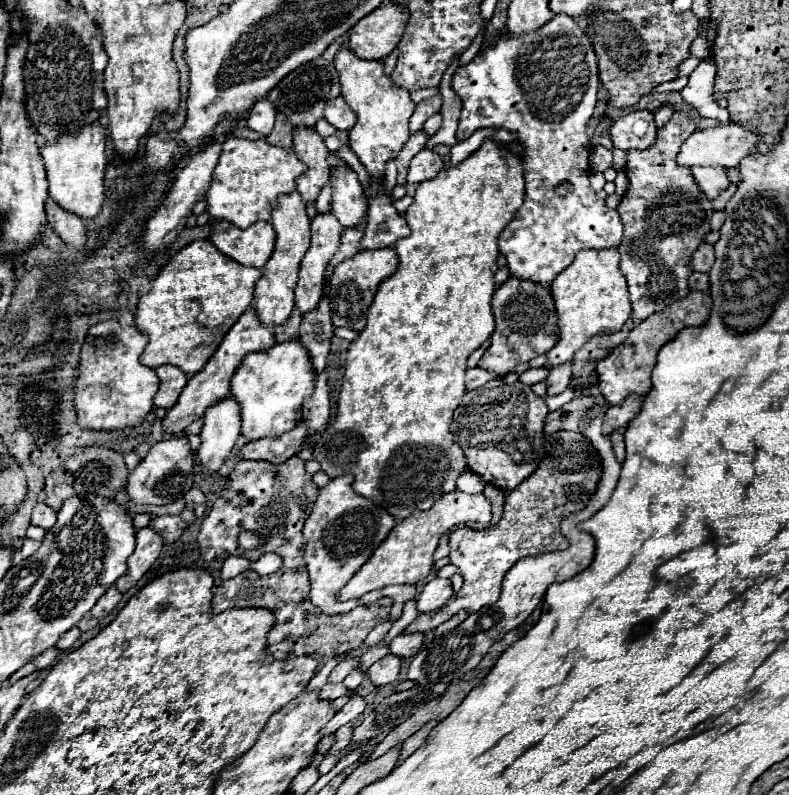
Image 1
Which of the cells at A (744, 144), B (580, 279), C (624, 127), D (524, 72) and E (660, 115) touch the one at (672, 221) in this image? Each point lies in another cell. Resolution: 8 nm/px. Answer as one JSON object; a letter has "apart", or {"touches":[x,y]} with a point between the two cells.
{"A":{"touches":[680,150]},"B":{"touches":[625,280]},"C":{"touches":[648,146]},"D":{"touches":[623,225]},"E":{"touches":[668,120]}}

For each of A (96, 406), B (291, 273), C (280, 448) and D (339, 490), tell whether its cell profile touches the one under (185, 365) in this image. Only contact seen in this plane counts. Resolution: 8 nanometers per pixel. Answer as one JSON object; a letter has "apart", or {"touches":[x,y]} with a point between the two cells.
{"A":{"touches":[147,365]},"B":{"touches":[254,287]},"C":"apart","D":"apart"}

